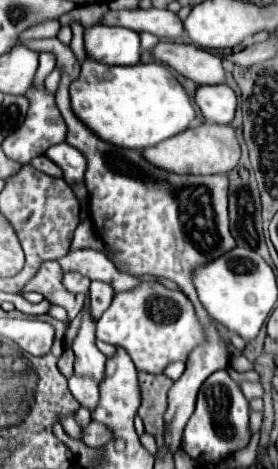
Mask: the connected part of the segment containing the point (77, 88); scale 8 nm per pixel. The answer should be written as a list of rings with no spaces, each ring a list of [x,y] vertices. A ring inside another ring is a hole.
[[[86,59],[80,77],[70,85],[70,105],[74,115],[102,141],[138,151],[182,133],[196,117],[184,87],[162,63],[110,67]]]

